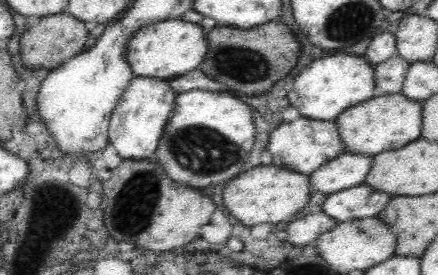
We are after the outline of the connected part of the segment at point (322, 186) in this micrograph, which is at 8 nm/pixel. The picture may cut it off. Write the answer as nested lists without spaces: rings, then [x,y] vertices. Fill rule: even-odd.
[[[346,151],[310,173],[310,189],[329,195],[361,185],[371,171],[371,161],[370,155]]]

